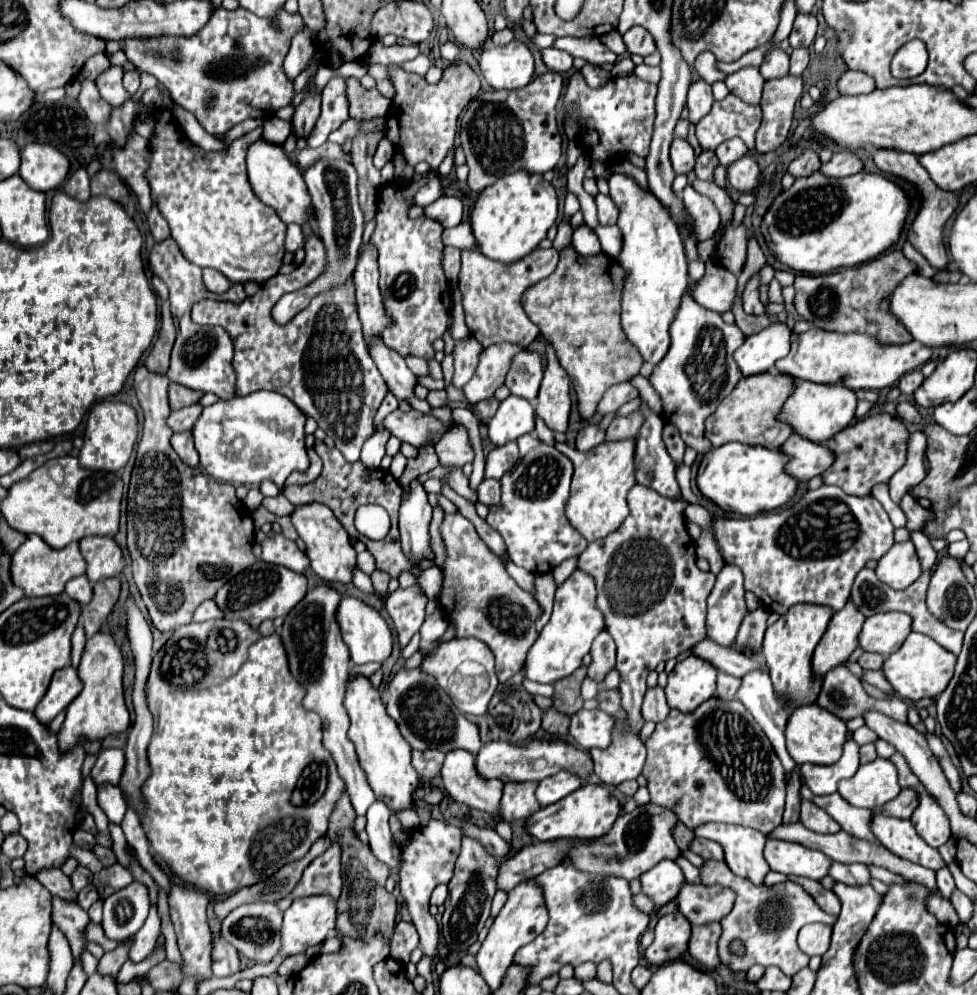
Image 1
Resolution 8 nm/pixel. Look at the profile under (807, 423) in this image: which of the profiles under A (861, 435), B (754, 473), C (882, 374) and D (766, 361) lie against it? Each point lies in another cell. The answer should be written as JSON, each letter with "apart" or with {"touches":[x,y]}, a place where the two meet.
{"A":{"touches":[841,431]},"B":"apart","C":{"touches":[827,384]},"D":"apart"}

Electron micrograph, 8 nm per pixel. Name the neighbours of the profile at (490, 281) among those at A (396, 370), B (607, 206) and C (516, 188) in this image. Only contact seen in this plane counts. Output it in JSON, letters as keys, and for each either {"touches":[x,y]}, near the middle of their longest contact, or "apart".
{"A":"apart","B":"apart","C":{"touches":[503,262]}}

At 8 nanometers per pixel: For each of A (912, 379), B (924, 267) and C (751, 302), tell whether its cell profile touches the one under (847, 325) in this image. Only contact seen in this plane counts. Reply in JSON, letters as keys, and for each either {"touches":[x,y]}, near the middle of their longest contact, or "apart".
{"A":"apart","B":{"touches":[910,259]},"C":"apart"}

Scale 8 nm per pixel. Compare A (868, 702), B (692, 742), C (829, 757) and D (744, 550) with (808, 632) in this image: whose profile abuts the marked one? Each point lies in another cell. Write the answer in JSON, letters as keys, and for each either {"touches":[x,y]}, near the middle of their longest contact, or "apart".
{"A":{"touches":[819,689]},"B":"apart","C":{"touches":[802,704]},"D":{"touches":[808,602]}}

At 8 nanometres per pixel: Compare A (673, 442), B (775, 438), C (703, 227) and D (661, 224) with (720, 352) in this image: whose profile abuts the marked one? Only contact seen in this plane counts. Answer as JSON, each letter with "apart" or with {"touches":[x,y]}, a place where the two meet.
{"A":{"touches":[678,430]},"B":{"touches":[713,412]},"C":"apart","D":{"touches":[670,324]}}

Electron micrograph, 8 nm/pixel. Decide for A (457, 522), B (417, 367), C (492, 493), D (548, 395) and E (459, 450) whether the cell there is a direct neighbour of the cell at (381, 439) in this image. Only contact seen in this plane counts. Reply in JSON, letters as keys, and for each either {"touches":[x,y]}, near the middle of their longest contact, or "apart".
{"A":"apart","B":"apart","C":"apart","D":"apart","E":"apart"}

